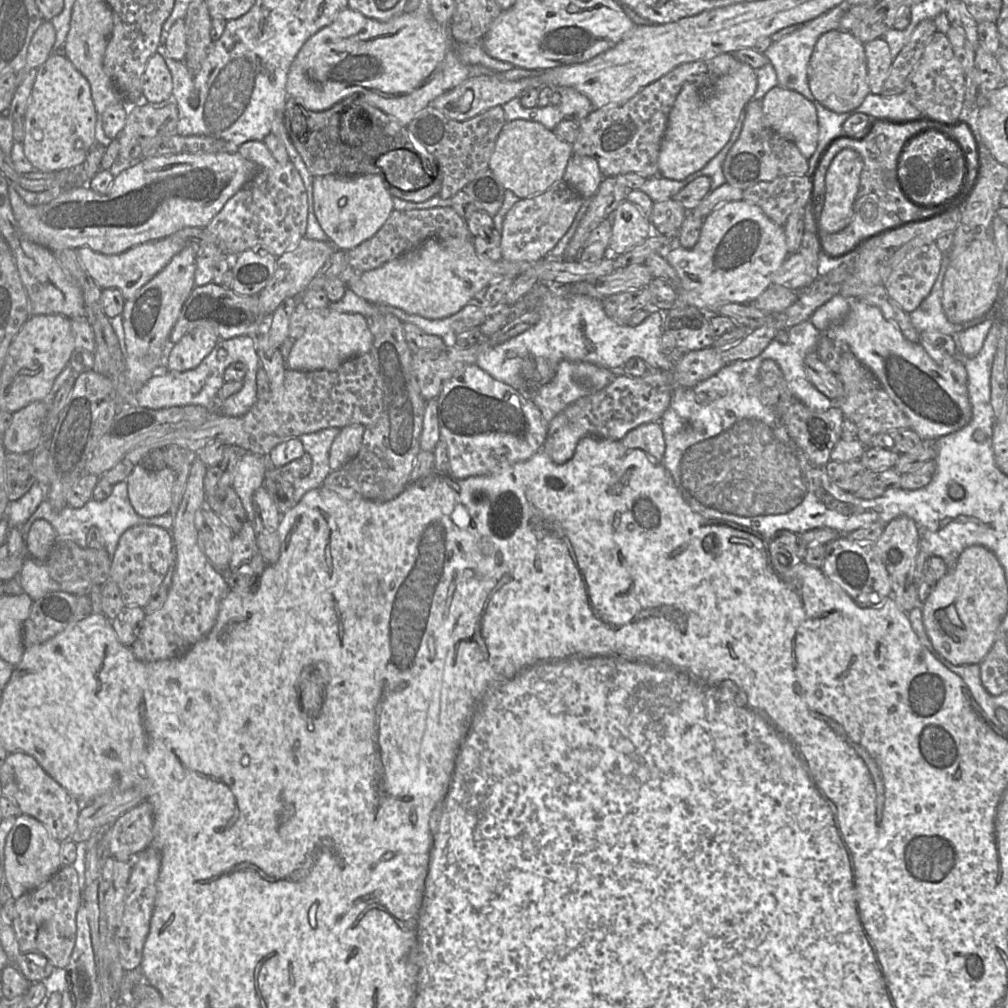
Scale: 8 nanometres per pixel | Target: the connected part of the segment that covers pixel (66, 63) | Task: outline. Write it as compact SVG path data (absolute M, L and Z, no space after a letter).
M52 53L44 64L37 68L37 75L29 99L24 123L25 134L22 142L24 153L36 170L56 172L81 166L96 142L97 112L87 79L65 56Z

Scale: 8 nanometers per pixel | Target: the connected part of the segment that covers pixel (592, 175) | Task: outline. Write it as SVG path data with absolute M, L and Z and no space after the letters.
M573 154L566 166L563 181L580 193L584 199L591 199L603 178L596 159Z

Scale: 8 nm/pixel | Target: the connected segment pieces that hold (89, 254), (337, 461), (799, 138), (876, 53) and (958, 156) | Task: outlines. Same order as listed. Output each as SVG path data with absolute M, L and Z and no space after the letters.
M174 235L155 241L149 241L114 255L106 255L83 246L76 249L81 262L94 281L102 289L117 288L125 300L131 299L135 293L156 274L158 274L170 260L188 245L183 239Z
M352 424L340 429L329 452L332 470L340 469L358 454L365 428L362 424Z
M779 85L770 89L761 99L762 110L770 127L780 136L792 141L805 158L810 158L818 144L818 118L813 103L796 91Z
M877 38L865 43L864 50L870 91L881 94L893 62L890 48L884 39Z
M927 129L906 143L898 159L897 174L900 187L910 200L928 204L953 197L967 176L967 166L957 140L941 130Z

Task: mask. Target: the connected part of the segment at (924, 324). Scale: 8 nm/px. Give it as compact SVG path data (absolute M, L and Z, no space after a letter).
M943 252L940 271L931 292L913 312L909 313L913 327L919 332L939 331L944 334L957 335L963 329L971 327L984 319L978 318L963 324L955 324L947 318L942 306L942 284L950 263L948 252Z

